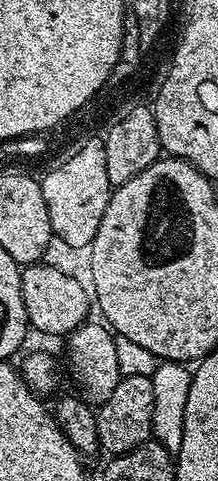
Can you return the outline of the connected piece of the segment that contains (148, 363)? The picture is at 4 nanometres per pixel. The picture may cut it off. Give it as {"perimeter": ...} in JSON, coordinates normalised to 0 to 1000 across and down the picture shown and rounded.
{"perimeter":[[[532,699],[528,709],[537,753],[564,784],[610,780],[693,784],[702,778],[693,792],[711,836],[702,838],[693,898],[706,915],[734,917],[789,946],[817,944],[830,913],[849,904],[849,838],[867,830],[881,769],[817,751],[757,751],[720,757],[720,744],[683,730],[665,730],[665,721],[610,713],[610,705]]]}

